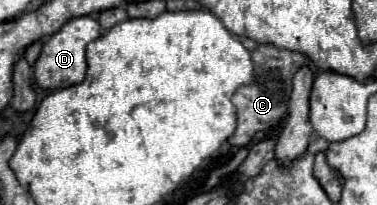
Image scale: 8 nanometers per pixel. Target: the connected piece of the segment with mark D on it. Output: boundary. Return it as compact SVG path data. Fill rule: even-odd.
M81 16L71 18L59 32L49 36L49 40L43 44L41 56L35 64L35 82L45 90L57 90L63 86L73 86L83 82L87 64L85 64L85 46L101 36L101 26L95 16Z

